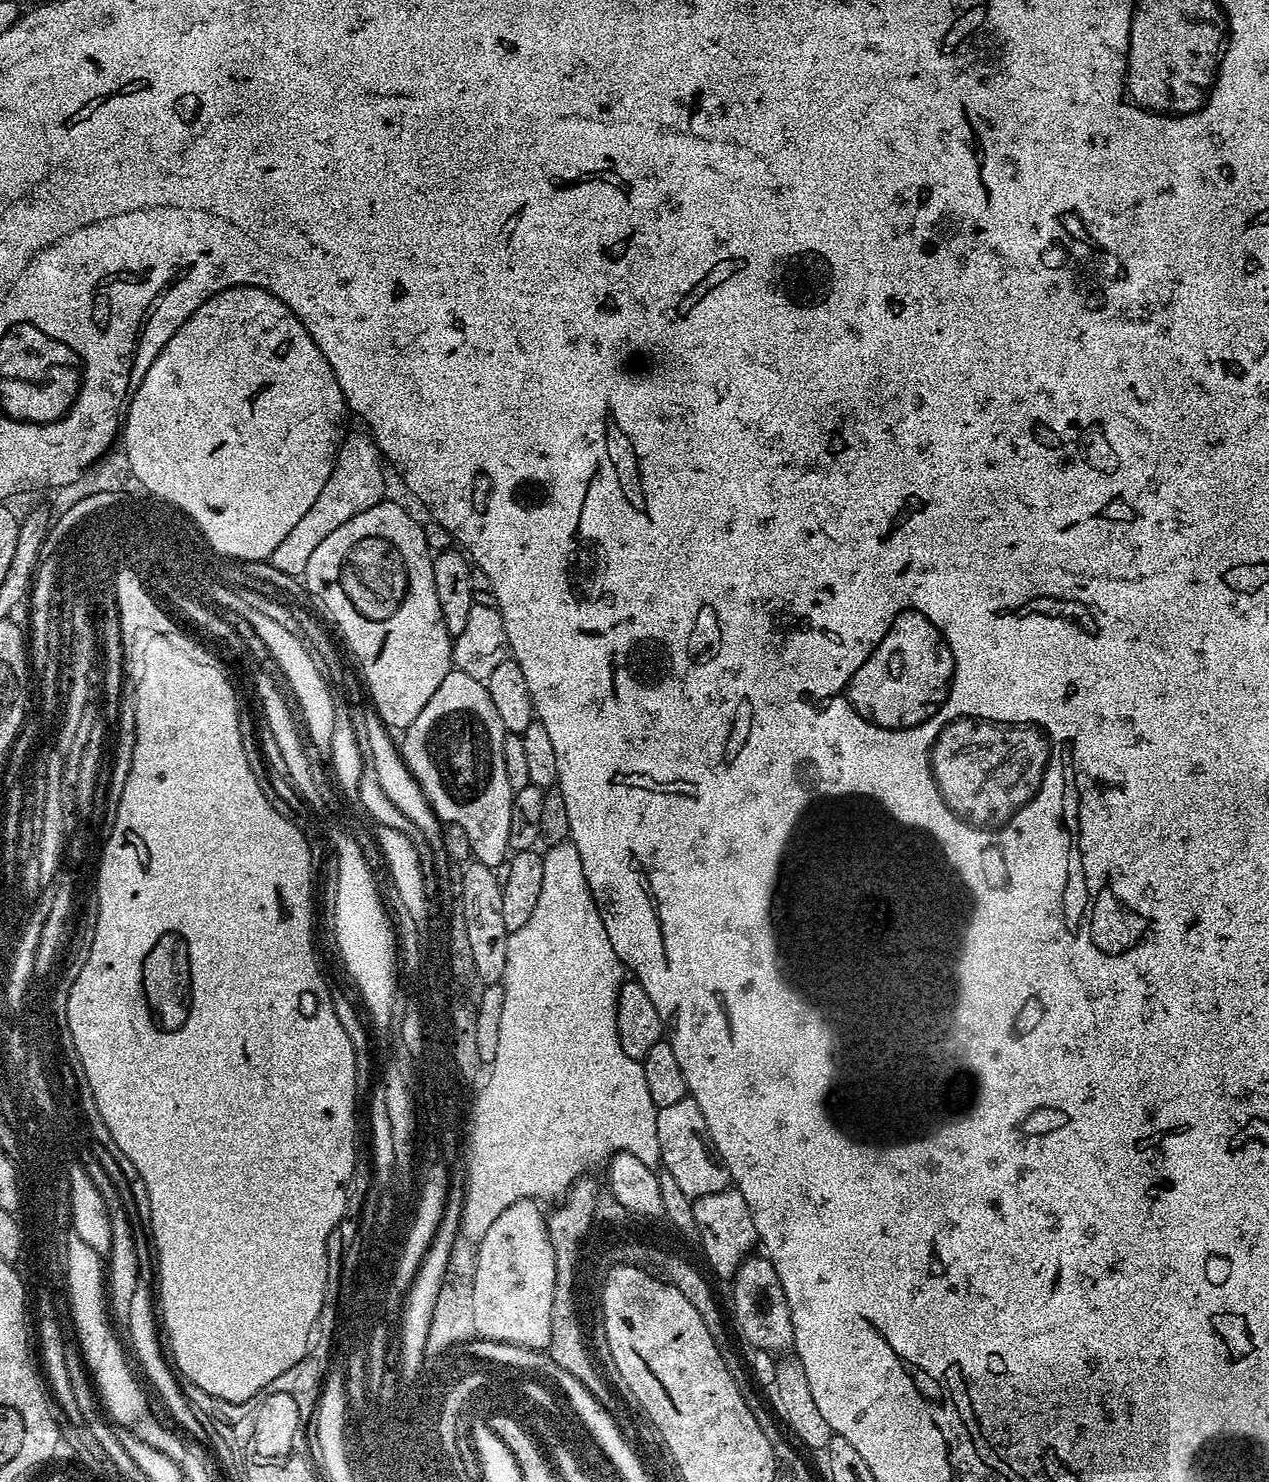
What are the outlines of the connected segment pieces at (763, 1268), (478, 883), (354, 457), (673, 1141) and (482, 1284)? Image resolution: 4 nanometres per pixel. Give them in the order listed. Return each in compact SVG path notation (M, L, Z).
M753 1254L743 1260L738 1270L730 1278L732 1284L732 1312L736 1315L736 1328L756 1348L764 1352L784 1352L793 1347L794 1330L790 1322L790 1306L786 1302L786 1294L782 1290L782 1282L774 1270L774 1266L763 1255Z
M468 862L463 865L464 873L460 876L460 894L458 900L466 918L466 933L470 938L471 957L474 969L484 986L501 983L506 970L506 946L508 931L502 918L502 890L504 885L498 882L496 869L485 864Z
M345 435L340 443L340 449L334 462L334 470L330 470L330 478L326 478L326 486L318 493L318 499L314 506L306 510L306 514L292 527L290 534L278 542L277 548L272 552L270 565L282 574L293 578L303 577L306 570L306 562L310 562L310 554L324 541L327 536L334 534L338 526L343 526L354 518L354 514L362 514L362 510L370 510L370 506L379 504L385 499L384 492L384 468L386 461L380 455L378 446L372 440L371 435L364 436Z
M686 1095L682 1102L673 1102L671 1106L659 1109L656 1113L658 1122L658 1150L663 1171L674 1178L674 1183L682 1189L692 1201L706 1198L706 1194L718 1194L730 1187L728 1168L722 1162L714 1142L710 1138L710 1130L706 1126L706 1118L702 1118L702 1110L698 1110L698 1102Z
M535 1199L506 1206L475 1249L472 1297L477 1337L520 1348L547 1349L556 1285L556 1247L550 1242L539 1207Z

